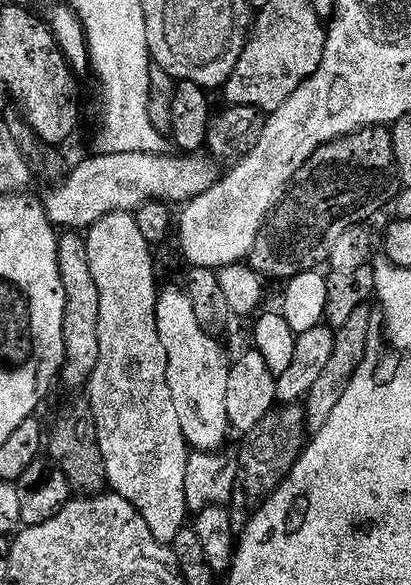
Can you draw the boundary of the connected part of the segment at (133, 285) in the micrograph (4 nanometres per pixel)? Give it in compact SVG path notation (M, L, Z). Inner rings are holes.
M121 212L119 214L107 214L98 224L94 224L86 234L88 239L88 255L90 256L90 272L94 272L94 284L98 284L100 293L100 311L98 312L98 340L100 341L100 355L98 364L94 368L91 378L86 387L86 401L92 408L94 424L98 432L98 444L102 448L102 456L106 464L106 476L111 493L124 497L137 509L142 518L146 520L146 525L153 533L154 540L159 544L170 544L178 532L186 529L187 518L190 518L190 511L186 504L186 464L190 447L184 438L182 424L178 424L178 411L174 408L174 400L170 400L170 384L166 376L166 348L158 336L158 324L156 323L156 300L158 297L158 279L156 276L156 264L153 251L150 249L147 240L142 237L142 232L138 228L135 217L131 213Z

